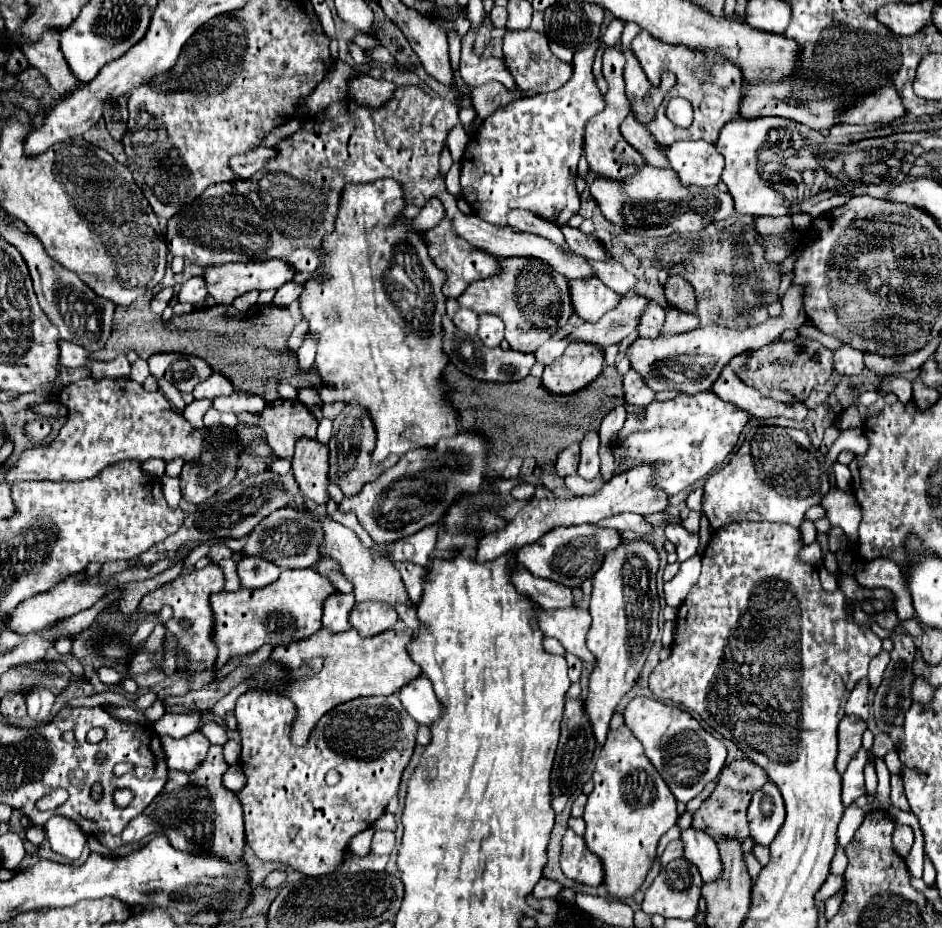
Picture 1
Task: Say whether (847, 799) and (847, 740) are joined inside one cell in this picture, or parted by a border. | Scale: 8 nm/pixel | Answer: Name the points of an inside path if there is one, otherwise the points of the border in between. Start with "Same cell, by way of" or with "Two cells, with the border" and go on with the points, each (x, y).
Two cells, with the border (841, 774), (844, 774), (850, 761), (862, 746)

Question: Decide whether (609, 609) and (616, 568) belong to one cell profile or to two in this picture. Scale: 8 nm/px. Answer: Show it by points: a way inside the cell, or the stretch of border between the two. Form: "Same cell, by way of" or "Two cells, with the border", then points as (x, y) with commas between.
Same cell, by way of (611, 589)

